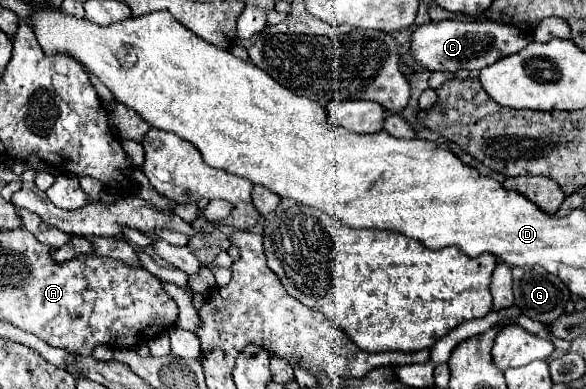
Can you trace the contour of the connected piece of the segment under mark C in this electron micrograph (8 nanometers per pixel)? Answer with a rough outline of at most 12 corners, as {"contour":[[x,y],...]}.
{"contour":[[503,23],[421,25],[411,51],[429,71],[483,69],[527,47]]}

